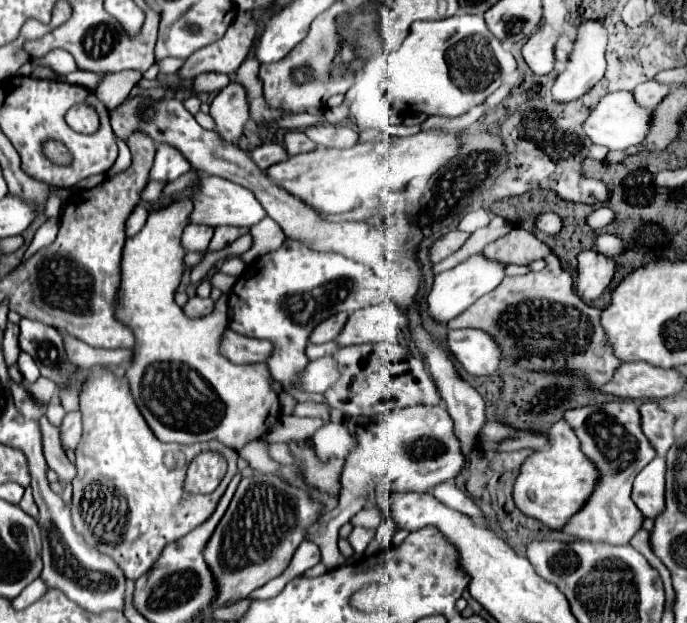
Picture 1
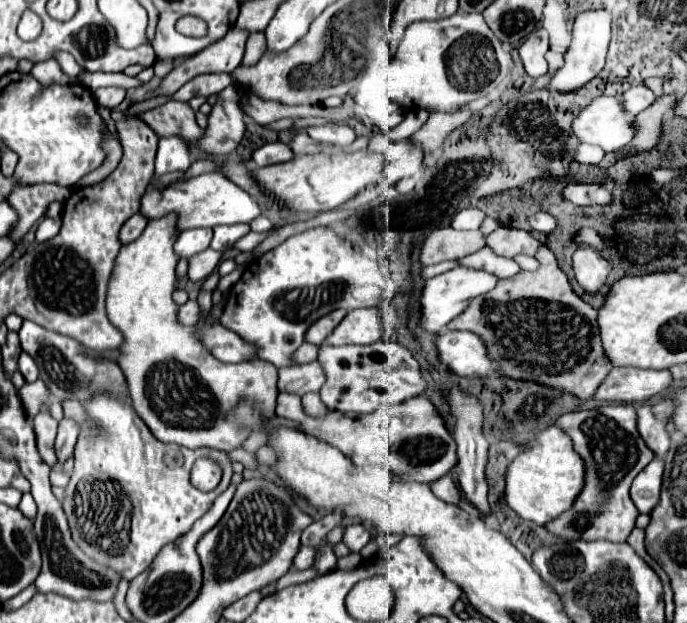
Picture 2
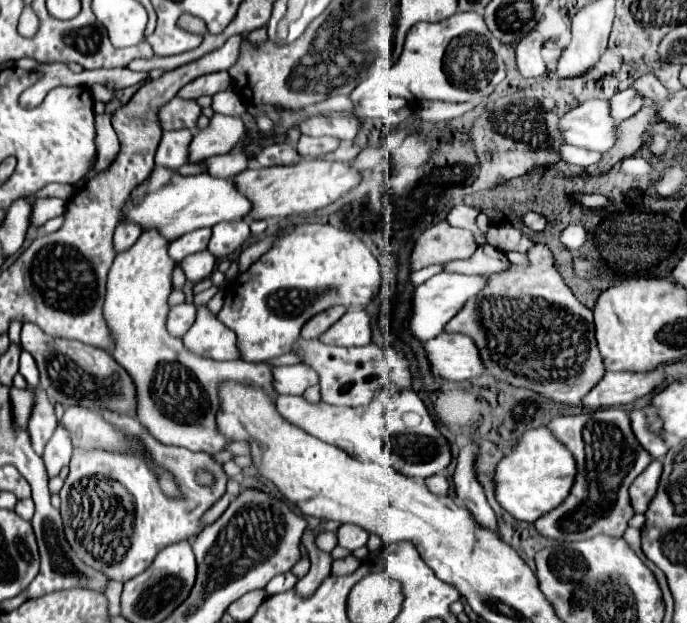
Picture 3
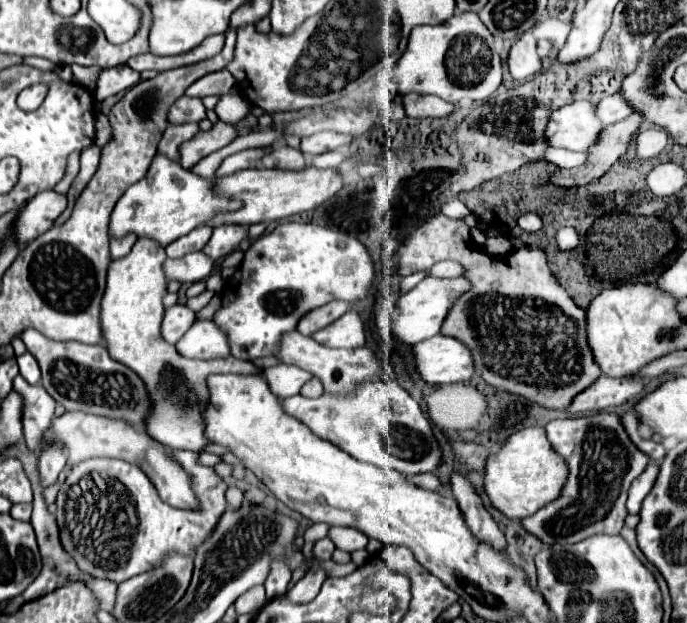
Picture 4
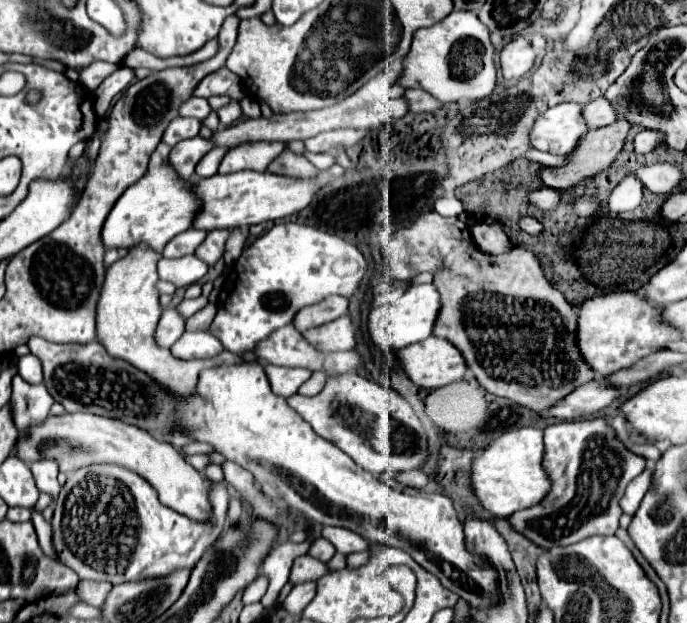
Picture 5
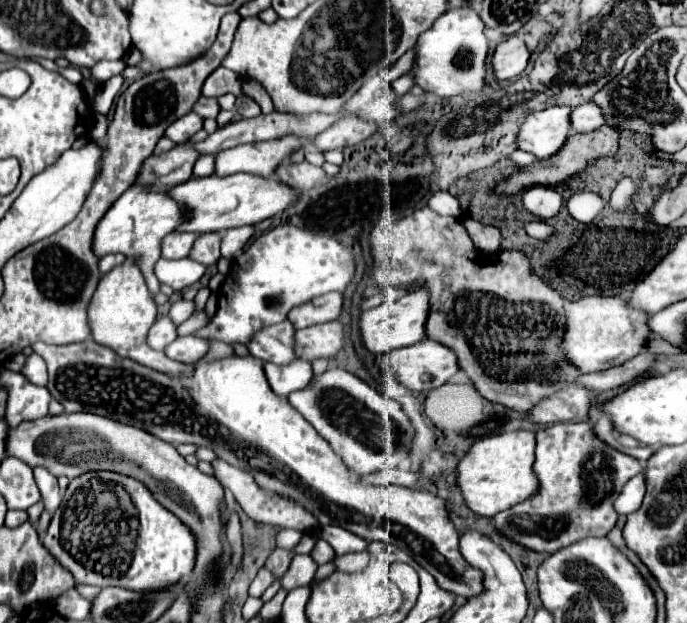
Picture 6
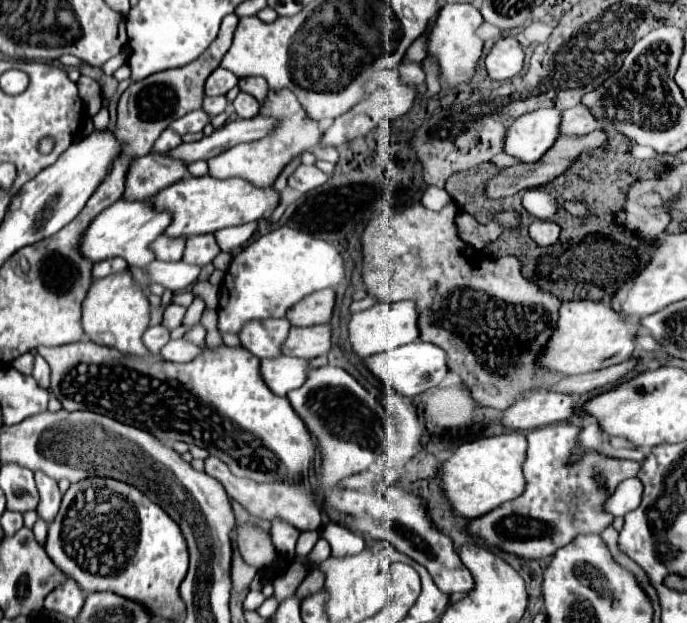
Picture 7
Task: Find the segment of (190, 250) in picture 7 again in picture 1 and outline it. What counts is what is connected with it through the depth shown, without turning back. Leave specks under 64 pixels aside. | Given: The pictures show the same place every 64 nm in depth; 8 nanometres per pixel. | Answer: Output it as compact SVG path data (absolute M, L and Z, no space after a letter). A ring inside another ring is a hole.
M220 226L214 228L214 238L210 242L210 250L222 250L226 246L230 246L236 238L248 234L248 228L236 228L236 226Z

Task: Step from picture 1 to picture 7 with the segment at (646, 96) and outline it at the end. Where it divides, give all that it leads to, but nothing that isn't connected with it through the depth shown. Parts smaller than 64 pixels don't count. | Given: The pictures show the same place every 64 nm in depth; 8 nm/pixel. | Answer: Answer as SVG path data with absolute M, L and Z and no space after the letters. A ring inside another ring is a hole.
M580 104L580 106L574 106L574 108L562 112L562 120L560 120L560 126L558 126L558 134L586 136L594 128L596 128L596 120L590 118L590 110L586 110Z

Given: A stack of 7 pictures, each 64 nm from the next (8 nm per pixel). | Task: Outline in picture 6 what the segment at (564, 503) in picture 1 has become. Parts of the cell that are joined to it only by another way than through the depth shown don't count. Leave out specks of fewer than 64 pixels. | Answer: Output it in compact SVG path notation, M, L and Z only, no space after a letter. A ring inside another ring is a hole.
M532 430L504 432L472 444L456 466L456 486L464 498L466 508L478 516L494 516L496 512L530 498L538 488L536 474L532 472L534 446L536 440Z

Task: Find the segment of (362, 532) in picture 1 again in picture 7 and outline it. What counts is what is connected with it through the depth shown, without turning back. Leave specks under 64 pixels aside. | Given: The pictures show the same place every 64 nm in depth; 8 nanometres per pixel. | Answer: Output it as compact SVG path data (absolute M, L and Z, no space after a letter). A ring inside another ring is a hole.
M326 524L320 530L320 534L322 534L322 538L326 538L330 542L332 556L336 556L336 558L354 556L366 548L362 536L358 536L356 532L344 528L344 526L338 526L338 524Z

